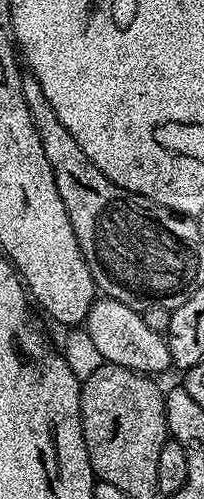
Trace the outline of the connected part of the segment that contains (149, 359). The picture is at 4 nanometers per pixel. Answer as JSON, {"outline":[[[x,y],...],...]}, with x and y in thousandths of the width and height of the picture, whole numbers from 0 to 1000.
{"outline":[[[539,595],[471,597],[407,651],[520,727],[735,752],[775,752],[843,733],[814,677],[784,665],[730,659],[696,629],[647,609]]]}

